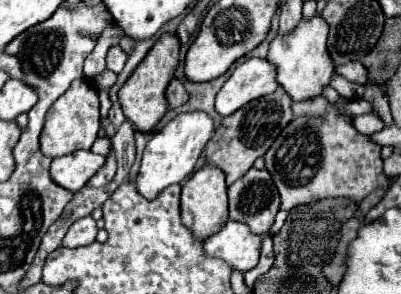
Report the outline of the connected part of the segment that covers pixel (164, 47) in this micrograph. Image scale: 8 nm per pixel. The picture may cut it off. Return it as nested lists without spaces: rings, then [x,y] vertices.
[[[163,33],[157,43],[149,49],[145,59],[135,67],[131,77],[125,81],[125,85],[119,89],[119,103],[123,107],[125,117],[143,133],[149,133],[157,121],[163,117],[167,111],[167,101],[165,101],[165,87],[173,79],[173,71],[179,63],[179,37],[175,33]]]

